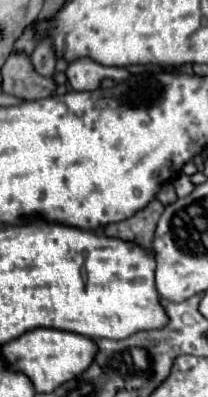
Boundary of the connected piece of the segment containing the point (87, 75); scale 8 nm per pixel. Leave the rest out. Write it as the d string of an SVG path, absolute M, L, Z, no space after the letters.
M78 58L68 64L66 76L74 90L96 90L100 86L100 80L104 78L122 82L130 74L124 68L104 68L102 64L96 64L90 58Z

